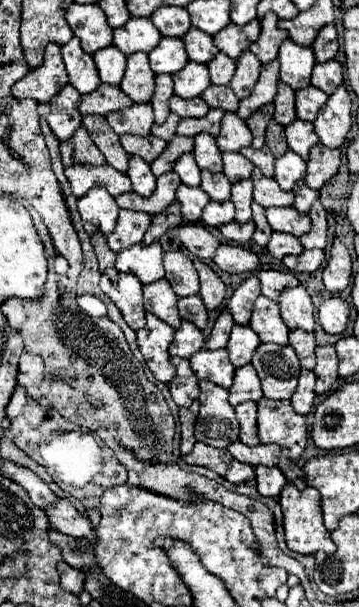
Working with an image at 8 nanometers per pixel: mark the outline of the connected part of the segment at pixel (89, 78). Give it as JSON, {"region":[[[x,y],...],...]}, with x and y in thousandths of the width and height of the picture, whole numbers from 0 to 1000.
{"region":[[[203,59],[187,72],[170,76],[170,92],[187,109],[192,138],[209,148],[220,148],[220,155],[248,155],[281,138],[270,109],[259,102],[259,96],[226,82],[214,59]]]}

